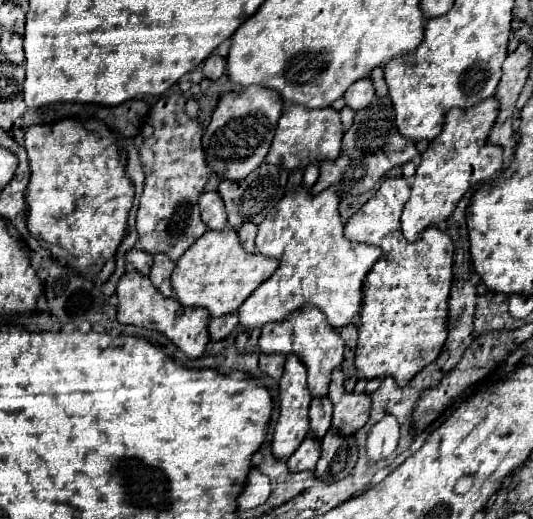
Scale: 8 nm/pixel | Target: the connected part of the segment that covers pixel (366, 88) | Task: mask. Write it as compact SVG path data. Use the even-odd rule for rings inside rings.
M363 77L361 81L355 81L347 91L345 91L345 103L353 109L353 111L359 111L363 107L367 107L371 103L375 95L375 89L373 89L373 83L369 77Z

